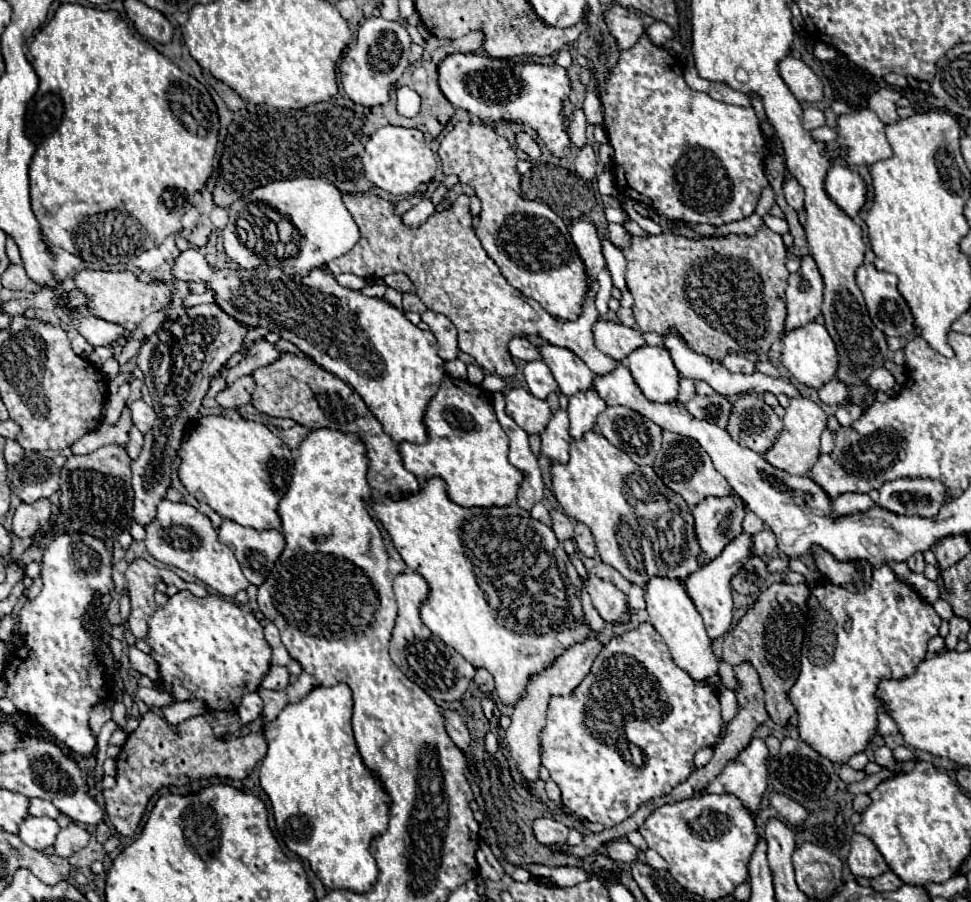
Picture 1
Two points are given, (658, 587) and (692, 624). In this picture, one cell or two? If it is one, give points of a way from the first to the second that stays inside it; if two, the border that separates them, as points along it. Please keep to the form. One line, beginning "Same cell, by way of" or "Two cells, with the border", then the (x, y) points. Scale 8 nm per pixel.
Same cell, by way of (673, 605)

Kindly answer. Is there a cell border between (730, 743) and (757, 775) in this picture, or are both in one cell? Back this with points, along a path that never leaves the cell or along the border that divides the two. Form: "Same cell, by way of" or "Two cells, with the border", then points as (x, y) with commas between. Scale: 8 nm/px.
Two cells, with the border (712, 783), (722, 774), (725, 766), (731, 760), (736, 760), (737, 756), (740, 756), (740, 753), (749, 747), (752, 738)

